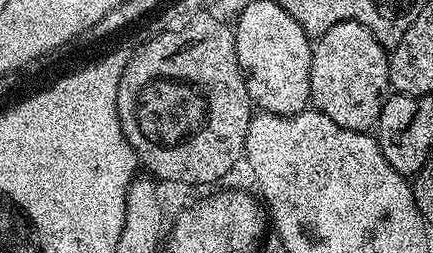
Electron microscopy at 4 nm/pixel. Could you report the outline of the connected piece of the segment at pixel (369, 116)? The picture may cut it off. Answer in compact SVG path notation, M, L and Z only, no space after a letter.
M340 21L328 29L328 33L317 36L312 43L312 73L310 74L310 103L313 110L324 113L336 125L353 131L369 132L375 126L391 94L390 57L387 48L376 41L376 37L364 25L356 21Z

